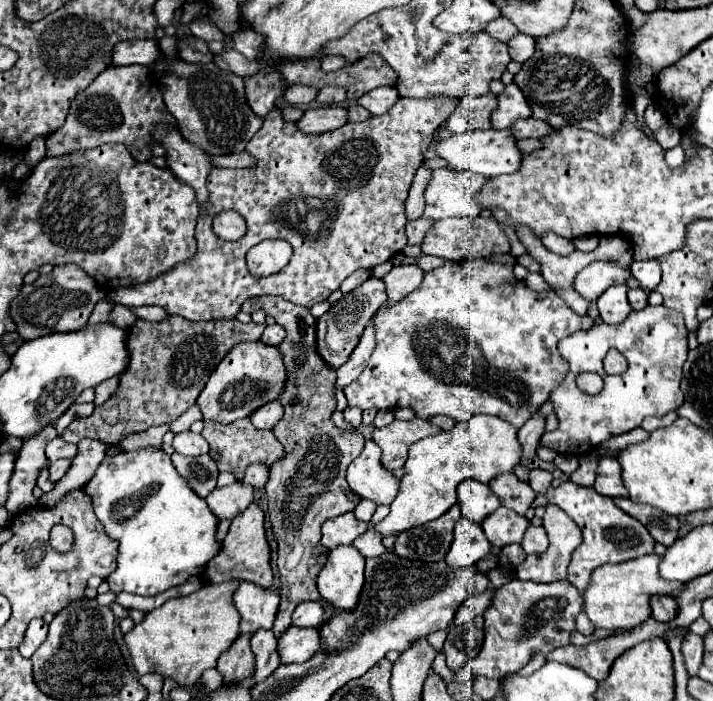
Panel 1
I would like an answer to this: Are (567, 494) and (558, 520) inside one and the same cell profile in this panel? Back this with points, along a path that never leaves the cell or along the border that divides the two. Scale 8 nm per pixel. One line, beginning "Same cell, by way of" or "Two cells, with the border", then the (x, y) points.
Two cells, with the border (549, 504), (560, 507), (582, 530), (583, 541), (572, 553), (567, 580)

